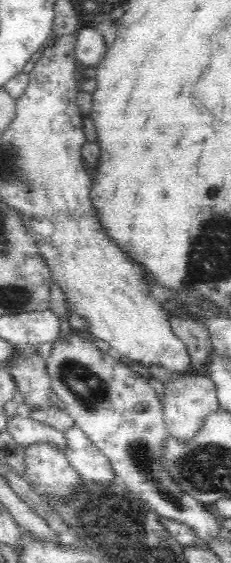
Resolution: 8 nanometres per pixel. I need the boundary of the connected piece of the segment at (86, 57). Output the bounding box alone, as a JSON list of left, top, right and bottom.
[75,24,106,67]

